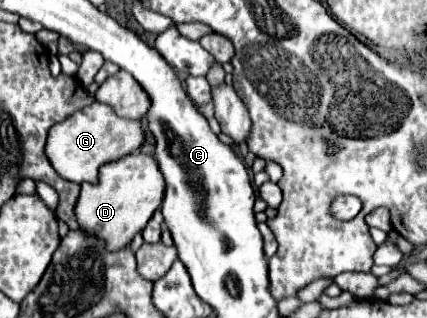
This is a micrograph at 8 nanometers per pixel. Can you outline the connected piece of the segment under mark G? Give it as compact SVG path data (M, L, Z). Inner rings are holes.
M92 102L90 106L74 112L64 122L56 122L46 140L46 156L58 174L68 182L98 182L98 170L102 164L120 160L122 156L128 156L130 152L138 150L142 144L142 128L140 120L124 120L114 114L112 108L108 108L102 102Z

